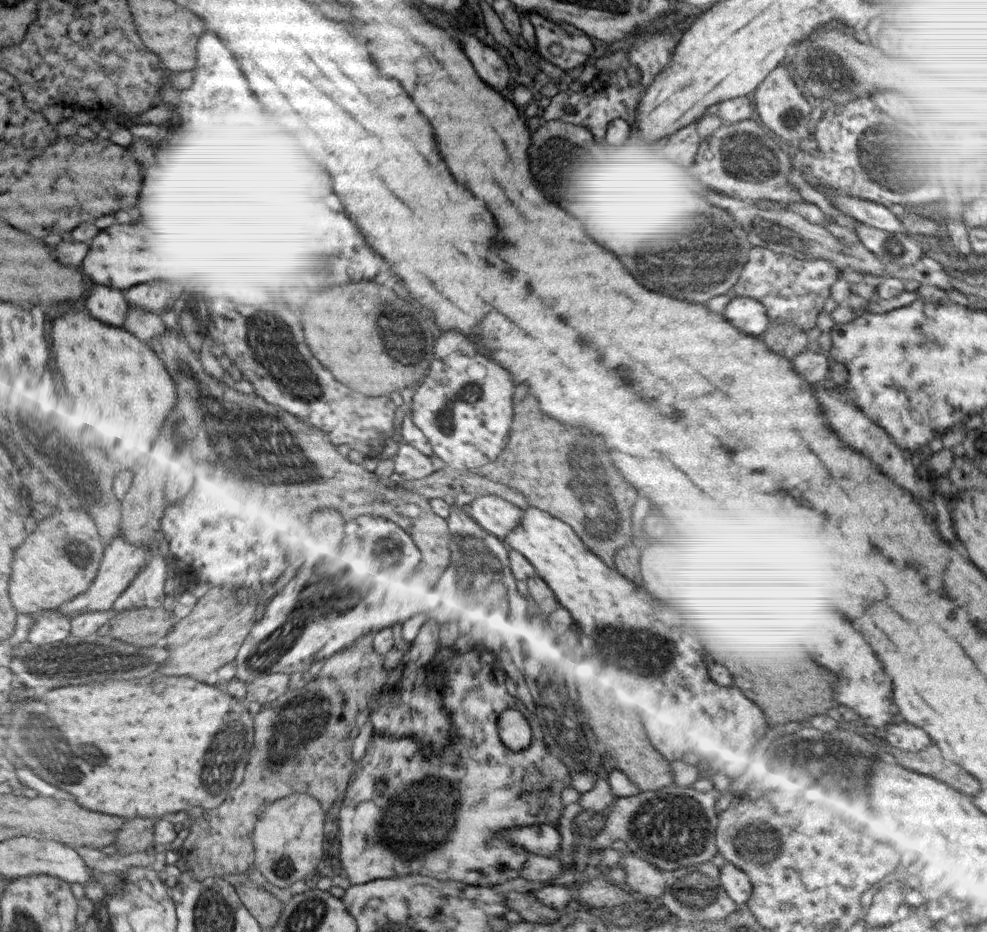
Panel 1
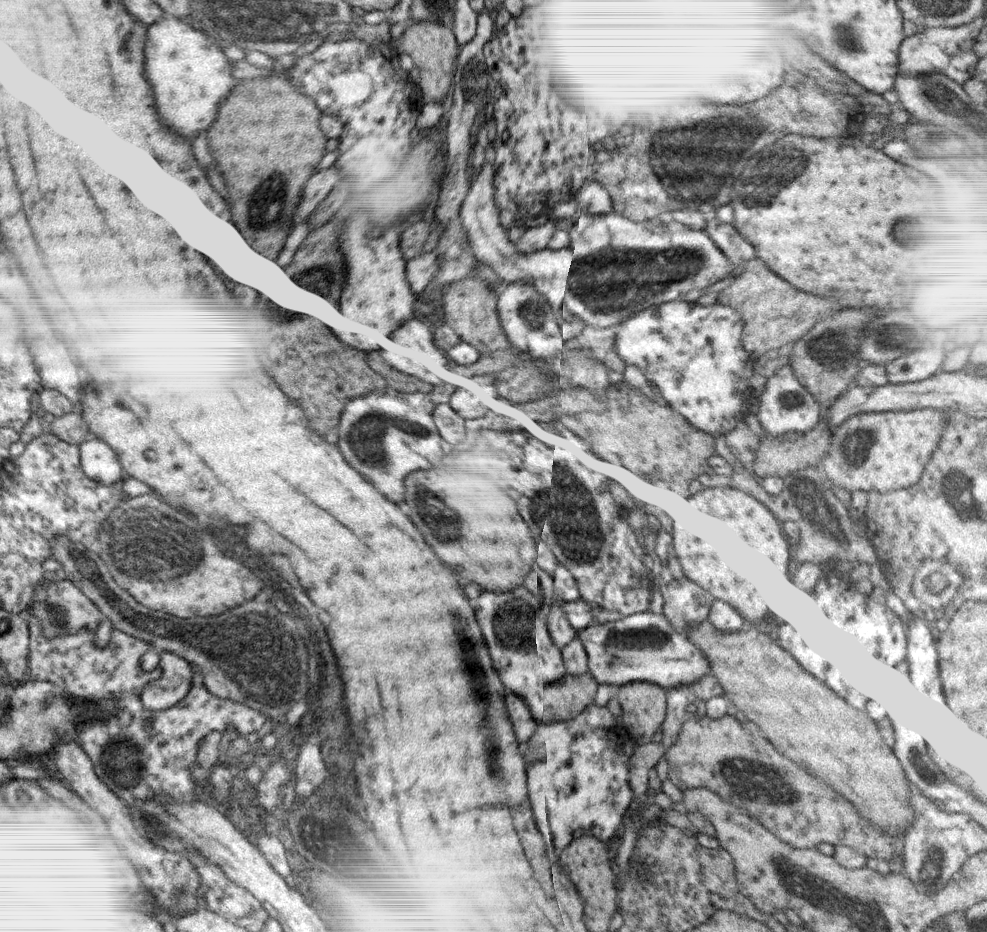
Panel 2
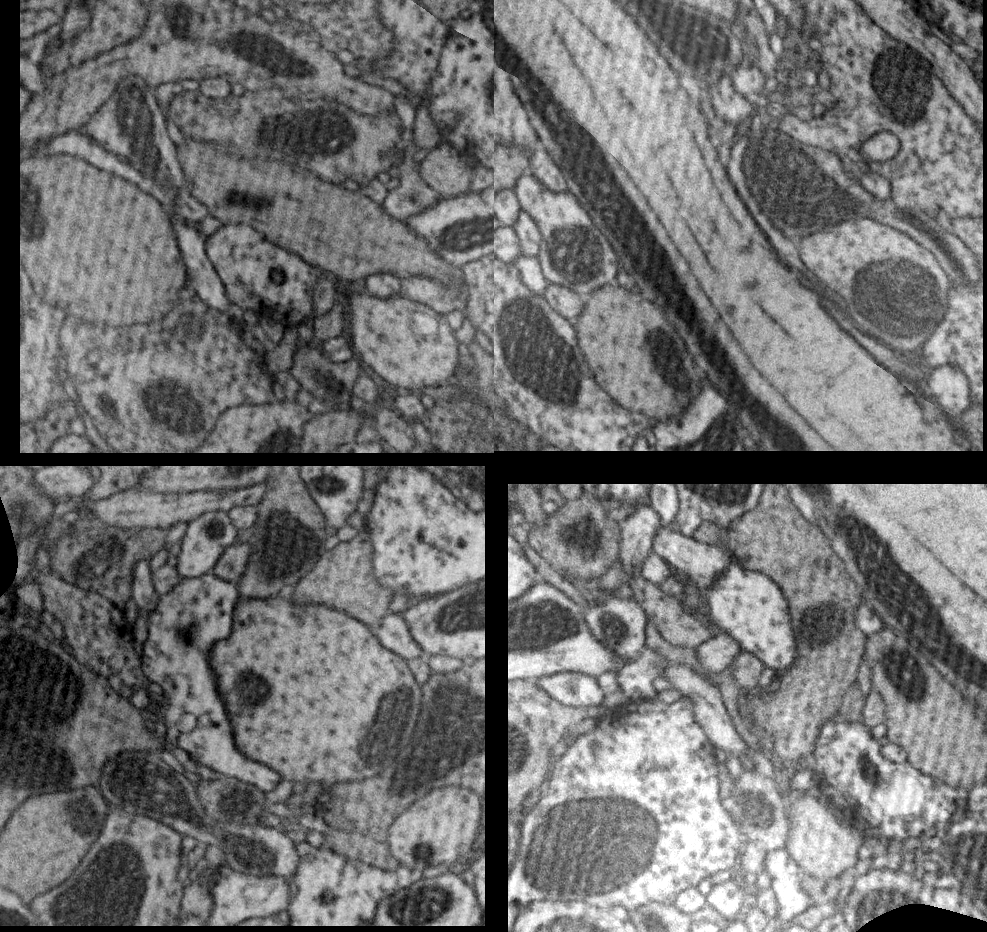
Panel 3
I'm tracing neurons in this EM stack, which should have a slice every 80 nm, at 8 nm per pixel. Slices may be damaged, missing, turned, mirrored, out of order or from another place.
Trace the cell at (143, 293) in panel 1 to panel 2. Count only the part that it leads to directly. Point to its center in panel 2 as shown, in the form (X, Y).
(684, 601)

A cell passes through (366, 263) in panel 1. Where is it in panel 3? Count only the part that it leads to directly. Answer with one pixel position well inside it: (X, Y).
(573, 255)

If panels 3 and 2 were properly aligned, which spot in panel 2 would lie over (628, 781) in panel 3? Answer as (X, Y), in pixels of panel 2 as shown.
(566, 127)

